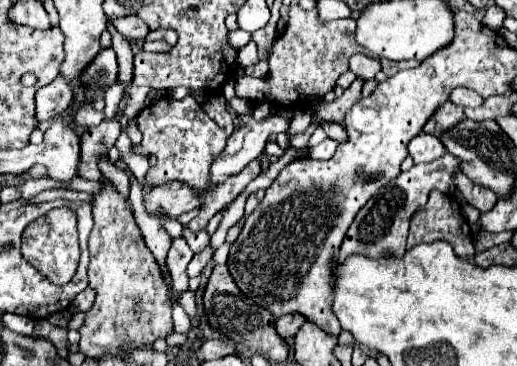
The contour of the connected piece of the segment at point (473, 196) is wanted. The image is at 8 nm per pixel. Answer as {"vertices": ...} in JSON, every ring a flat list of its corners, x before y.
{"vertices":[[458,172,458,176,454,176,456,188,460,190,460,194,480,212,490,212,498,200,498,196,494,196,494,192,490,192,488,188,478,188,478,184,474,184,470,178,466,178,462,172]]}

